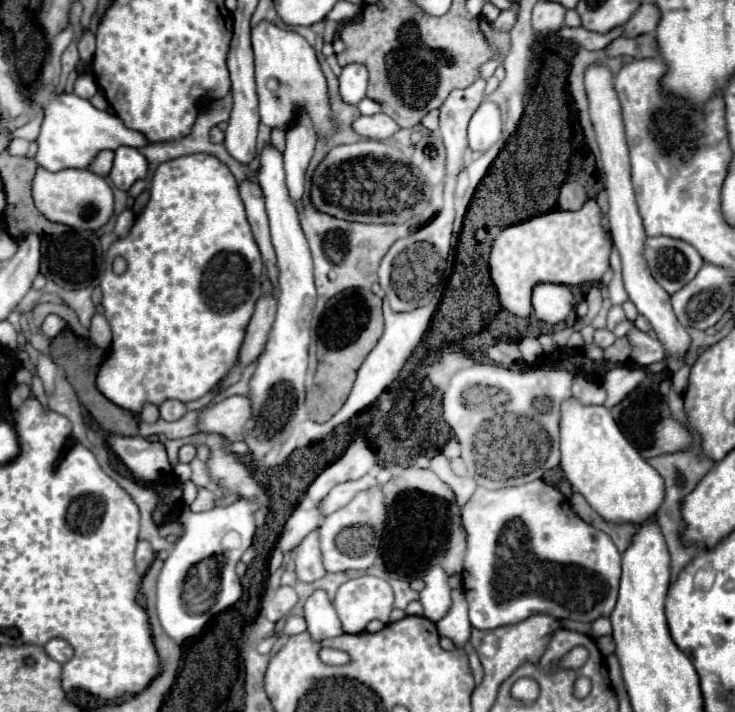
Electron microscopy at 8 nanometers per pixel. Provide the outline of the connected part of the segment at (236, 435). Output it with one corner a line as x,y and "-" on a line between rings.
232,396
214,404
212,408
206,408
200,414
200,430
218,432
226,436
230,442
236,442
242,440
246,418
250,418
250,398

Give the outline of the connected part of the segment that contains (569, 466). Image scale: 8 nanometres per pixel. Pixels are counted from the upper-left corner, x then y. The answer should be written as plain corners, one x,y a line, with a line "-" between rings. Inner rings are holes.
574,396
562,402
560,454
560,468
572,488
608,522
640,524
662,504
662,476
632,448
606,406
584,406

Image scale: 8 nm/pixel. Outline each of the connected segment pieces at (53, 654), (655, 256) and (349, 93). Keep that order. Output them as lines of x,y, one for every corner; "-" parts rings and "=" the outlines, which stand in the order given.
52,638
48,644
44,644
44,652
50,658
54,658
56,662
60,662
60,664
68,662
72,658
72,654
74,654
72,646
66,640
62,640
62,638
=
666,236
648,238
644,256
652,276
668,294
676,294
684,288
704,264
700,254
690,244
=
348,64
340,74
340,96
346,104
358,104
366,96
368,72
360,64

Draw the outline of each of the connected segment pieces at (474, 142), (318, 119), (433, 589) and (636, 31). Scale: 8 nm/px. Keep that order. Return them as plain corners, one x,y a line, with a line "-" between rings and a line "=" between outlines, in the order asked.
484,100
474,112
468,126
468,142
474,152
486,152
502,134
502,120
498,104
=
262,20
252,28
252,48
256,62
256,90
260,102
260,120
270,128
288,128
296,116
298,106
306,106
314,122
316,134
332,134
334,122
326,94
326,78
316,60
314,48
304,36
292,30
278,28
=
430,566
424,574
424,590
420,592
420,602
424,606
424,618
438,622
450,610
450,584
448,574
442,566
=
642,4
638,8
638,12
624,24
624,36
634,38
634,36
640,36
640,34
654,32
656,26
658,26
658,18
660,18
658,6

